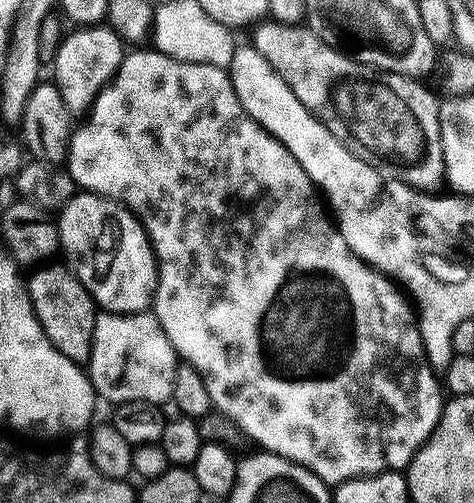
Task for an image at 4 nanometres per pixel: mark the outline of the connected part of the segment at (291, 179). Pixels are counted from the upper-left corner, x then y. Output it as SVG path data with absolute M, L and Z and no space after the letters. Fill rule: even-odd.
M140 48L140 49L137 49L137 50L140 50L140 51L138 51L138 52L137 52L137 53L136 53L136 54L130 54L130 53L127 53L127 54L126 54L126 55L125 55L125 57L123 57L123 59L122 59L122 63L121 63L121 64L120 64L120 65L119 65L119 66L118 66L118 73L117 73L117 74L115 74L115 76L114 76L114 79L113 79L113 80L111 80L111 82L110 82L110 84L109 84L109 85L108 85L108 86L106 86L106 87L105 87L105 89L103 89L103 90L102 90L102 92L101 92L101 94L99 94L99 95L98 95L98 99L97 99L97 101L95 101L95 102L94 102L94 104L93 104L93 107L92 107L92 113L91 113L91 114L90 114L90 115L89 115L89 118L90 118L90 117L91 117L91 118L90 118L90 123L88 123L88 124L87 124L87 126L82 126L82 127L80 127L80 128L79 128L79 130L78 130L78 127L77 127L77 129L75 129L75 130L74 130L74 131L73 131L73 134L72 134L72 137L71 137L71 139L70 139L70 152L69 152L69 155L68 155L68 169L69 169L69 172L70 172L70 174L71 174L71 176L72 176L72 177L73 177L73 178L74 178L74 185L75 185L75 187L78 187L78 188L81 188L81 189L82 189L82 190L83 190L83 191L86 191L86 192L93 192L93 193L96 193L96 194L101 194L101 195L102 195L102 197L104 197L104 198L113 198L113 199L117 199L117 201L119 201L119 202L121 202L121 203L122 203L122 205L123 205L123 206L125 206L125 207L126 207L126 209L127 209L127 210L129 210L129 211L130 211L130 213L131 213L131 214L133 214L133 215L134 215L134 217L135 217L135 218L137 218L137 219L138 219L138 221L139 221L139 222L141 222L141 223L142 223L142 227L144 227L144 228L145 228L145 230L146 230L146 235L148 235L148 237L149 237L149 238L150 238L150 247L152 247L152 249L153 249L153 250L154 250L154 257L155 257L155 258L157 258L157 260L158 260L158 286L157 286L157 288L156 288L156 289L154 289L154 300L153 300L153 303L152 303L152 313L153 313L153 315L154 315L154 317L155 317L155 318L157 318L157 319L158 319L158 323L160 323L160 325L162 325L162 327L163 327L163 328L164 328L164 332L165 332L165 333L166 333L166 335L167 335L167 336L168 336L168 340L169 340L169 341L170 341L170 343L171 343L171 344L172 344L172 348L173 348L173 349L174 349L174 351L176 351L176 353L178 353L178 354L179 354L179 356L180 356L180 358L181 358L181 361L182 361L182 362L183 362L183 363L185 363L185 365L187 365L187 366L193 366L193 367L194 367L194 369L195 369L195 370L198 370L198 371L199 371L199 372L201 372L201 373L202 373L202 379L203 379L203 380L204 380L204 384L205 384L205 385L206 385L206 387L207 387L207 388L208 388L208 396L209 396L209 397L210 397L210 400L211 400L211 403L212 403L212 406L213 406L213 409L214 409L214 410L215 410L215 411L217 411L217 410L219 410L219 412L218 412L218 411L217 411L217 413L218 413L218 414L219 414L219 415L222 415L222 416L225 416L225 417L226 417L226 418L227 418L227 419L229 419L229 421L231 421L231 422L233 422L233 423L234 423L234 425L236 425L236 426L238 426L238 427L240 427L240 429L241 429L241 430L242 430L242 432L243 432L243 434L245 434L245 435L246 435L246 437L247 437L247 439L249 439L249 441L250 441L250 442L251 442L251 443L253 443L253 442L259 442L259 444L260 444L260 445L262 445L262 446L259 446L259 447L261 447L261 449L262 449L262 450L263 450L263 451L266 451L266 452L269 452L269 453L271 453L271 454L278 454L278 455L280 455L280 456L281 456L281 458L287 458L287 459L288 459L288 461L289 461L289 462L297 462L297 463L298 463L298 465L300 465L300 466L305 466L305 467L306 467L306 469L308 469L308 470L311 470L311 472L313 472L313 474L315 474L315 475L316 475L316 476L317 476L317 477L318 477L318 478L320 478L320 479L322 479L322 481L323 481L323 482L325 482L325 483L327 483L327 484L337 484L337 483L339 483L339 482L347 482L347 481L348 481L348 480L349 480L349 479L350 479L350 478L360 478L360 477L363 477L363 476L365 476L365 475L368 475L368 474L380 474L380 473L383 473L383 472L402 472L402 471L405 471L405 469L406 469L406 467L407 467L407 466L409 466L409 465L410 465L410 462L411 462L411 461L412 461L412 460L413 460L413 458L414 458L414 454L415 454L415 453L416 453L416 452L417 452L417 450L418 450L418 447L419 447L419 446L423 446L423 445L424 445L424 444L425 444L425 442L426 442L426 440L427 440L427 438L429 438L429 437L430 437L430 434L431 434L431 432L432 432L432 431L433 431L433 430L434 430L434 429L435 429L435 428L436 428L436 424L437 424L437 423L438 423L438 417L439 417L439 416L440 416L440 415L441 415L441 414L442 414L442 408L443 408L443 405L444 405L444 397L443 397L443 398L442 398L442 394L443 394L443 395L444 395L444 390L443 390L443 387L442 387L442 386L441 386L441 385L440 385L440 378L439 378L439 375L438 375L438 374L437 374L437 373L436 373L436 371L435 371L435 369L434 369L434 367L433 367L433 366L431 366L431 364L430 364L430 362L429 362L429 360L428 360L428 359L426 359L426 353L425 353L425 352L424 352L424 344L423 344L423 343L422 343L422 337L421 337L421 336L420 336L420 332L419 332L419 331L418 331L418 323L417 323L417 321L416 321L416 314L415 314L415 311L414 311L414 310L413 310L413 309L412 309L412 306L411 306L411 303L410 303L410 302L409 302L409 301L408 301L408 298L407 298L407 295L406 295L406 294L405 294L405 293L403 293L403 291L402 291L402 290L401 290L401 289L399 289L399 287L398 287L398 286L397 286L397 285L395 285L395 283L394 283L394 282L393 282L393 281L391 281L391 279L389 279L389 278L387 278L387 277L386 277L386 275L384 275L384 274L380 274L380 273L378 273L378 271L377 271L377 270L374 270L374 269L373 269L373 268L372 268L372 267L371 267L371 266L368 266L368 265L366 265L366 263L364 263L364 262L361 262L361 261L360 261L360 260L359 260L359 258L357 258L357 256L355 256L355 254L354 254L354 253L353 253L353 252L352 252L352 251L350 251L350 249L349 249L349 248L348 248L348 244L347 244L347 243L346 243L346 241L345 241L345 240L344 240L344 236L343 236L343 235L342 235L342 234L341 234L341 233L340 233L340 232L339 232L339 230L338 230L338 228L337 228L337 225L335 225L335 223L334 223L334 222L333 222L333 221L332 221L332 218L331 218L331 215L330 215L330 214L329 214L329 213L328 213L328 210L327 210L327 207L326 207L326 206L325 206L325 205L324 205L324 202L323 202L323 199L322 199L322 198L321 198L321 197L320 197L320 194L319 194L319 191L318 191L318 190L317 190L317 189L316 189L316 187L315 187L315 184L314 184L314 181L312 181L312 180L311 180L311 178L310 178L310 177L309 177L309 176L308 176L308 172L304 172L304 168L303 168L303 167L302 167L302 165L300 165L300 163L299 163L299 162L298 162L298 161L297 161L297 160L296 160L296 156L292 156L292 152L290 152L290 151L289 151L289 150L288 150L288 148L287 148L287 147L286 147L286 145L285 145L285 144L283 144L283 143L282 143L282 142L281 142L281 141L280 141L280 139L279 139L279 138L274 138L274 137L273 137L273 135L271 135L271 134L270 134L270 133L269 133L269 131L267 131L267 130L266 130L266 129L265 129L265 127L263 127L263 126L262 126L262 125L261 125L261 123L259 123L259 122L257 122L257 121L255 121L255 120L254 120L254 118L252 118L252 117L251 117L251 116L250 116L250 115L249 115L249 114L247 114L247 113L246 113L246 111L245 111L245 110L243 110L243 109L242 109L242 104L241 104L241 102L240 102L240 100L239 100L239 99L238 99L238 97L237 97L237 96L236 96L236 92L235 92L235 91L234 91L234 85L233 85L233 84L232 84L232 80L231 80L231 79L230 79L230 75L229 75L229 73L227 73L227 71L226 71L226 70L225 70L225 69L222 69L222 68L220 68L220 67L216 67L216 66L213 66L213 65L212 65L212 64L206 64L206 63L205 63L205 62L204 62L204 63L190 63L190 62L185 62L185 61L184 61L184 60L180 60L180 59L174 59L174 58L170 58L170 57L169 57L169 56L168 56L168 55L166 55L166 54L161 54L161 53L159 53L159 52L158 52L158 50L157 50L157 49L154 49L154 48L150 48L150 50L142 50L142 49L146 49L146 48Z

